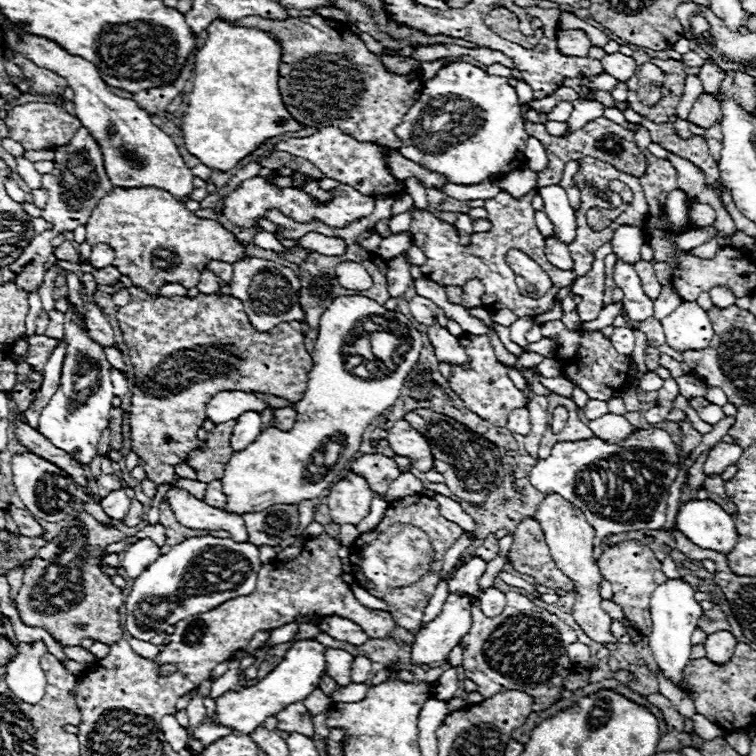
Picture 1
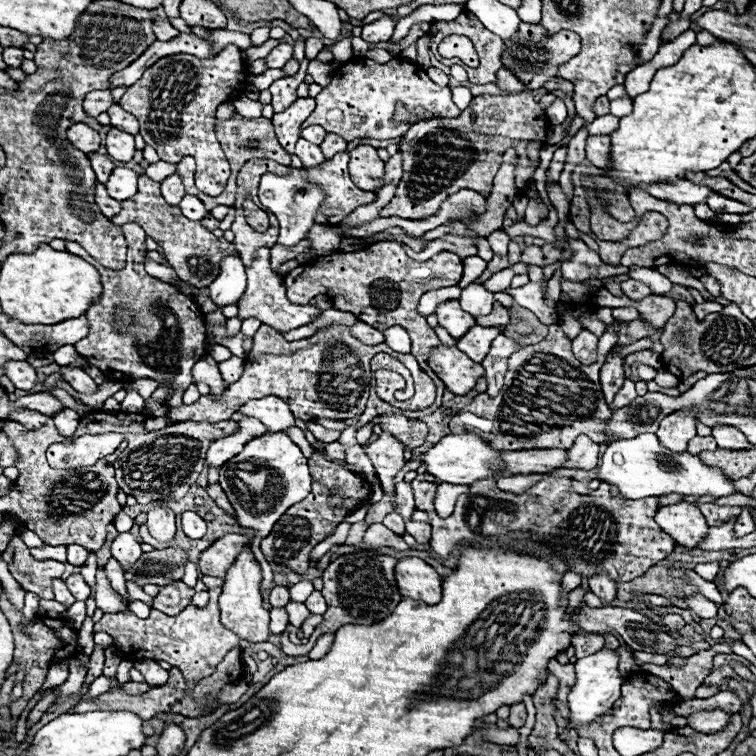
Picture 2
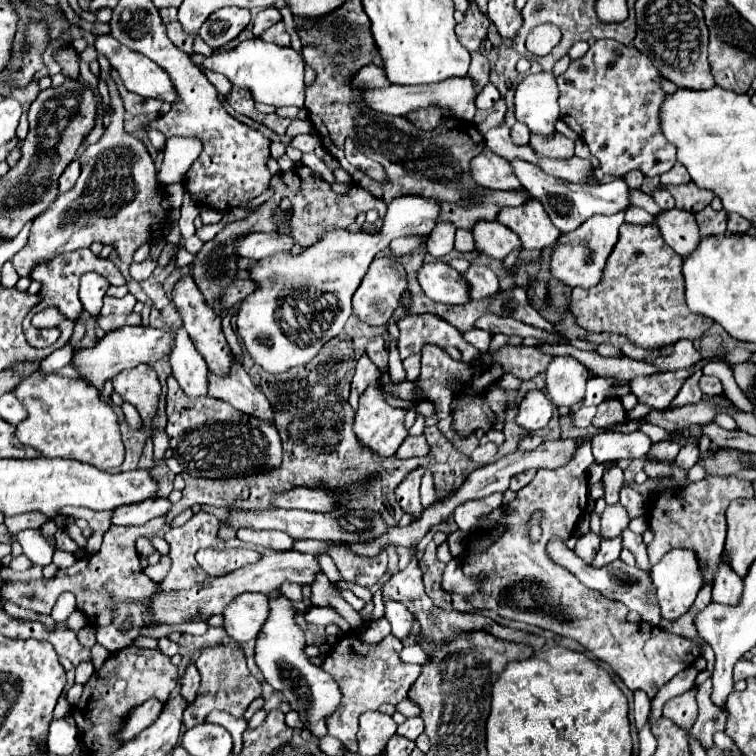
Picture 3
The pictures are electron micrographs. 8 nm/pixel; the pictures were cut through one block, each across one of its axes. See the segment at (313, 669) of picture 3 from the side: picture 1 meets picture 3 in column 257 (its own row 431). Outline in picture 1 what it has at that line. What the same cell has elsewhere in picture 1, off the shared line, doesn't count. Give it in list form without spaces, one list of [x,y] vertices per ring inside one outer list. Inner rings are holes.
[[[638,430],[634,432],[628,440],[620,444],[604,444],[604,440],[588,438],[588,440],[578,440],[578,442],[558,442],[552,448],[552,454],[544,460],[538,460],[536,466],[530,470],[530,482],[536,490],[544,494],[560,494],[562,498],[570,500],[580,508],[596,530],[596,538],[604,538],[608,534],[620,534],[620,532],[630,532],[630,530],[660,530],[664,528],[666,522],[666,504],[668,504],[668,490],[670,484],[676,480],[680,470],[678,464],[678,448],[670,440],[668,432],[664,430]],[[600,462],[606,462],[604,468]],[[636,466],[636,470],[634,470]],[[604,474],[604,480],[602,480]]]

